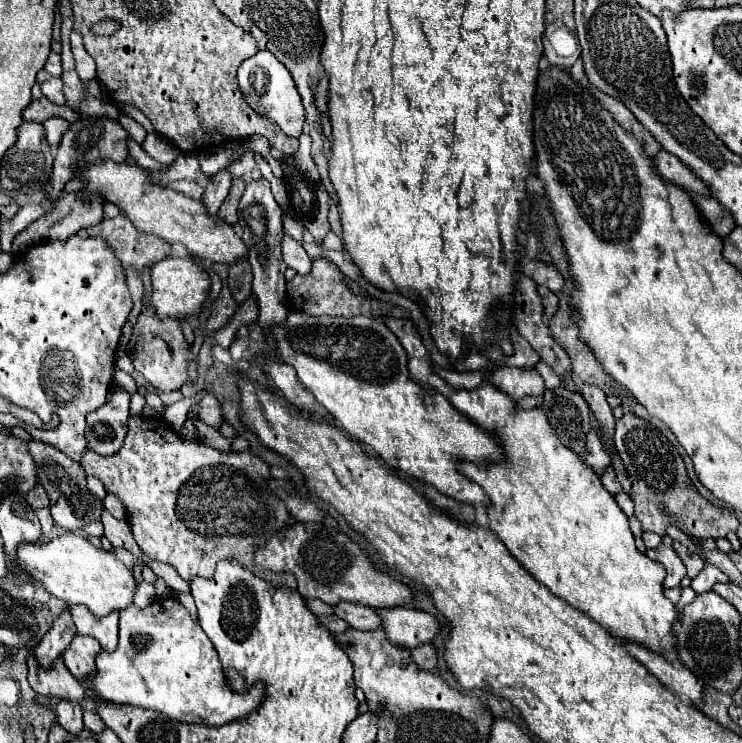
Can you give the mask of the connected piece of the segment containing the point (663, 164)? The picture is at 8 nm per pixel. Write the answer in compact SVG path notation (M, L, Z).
M660 150L660 154L654 158L654 164L656 164L656 170L662 178L684 186L690 192L710 196L710 188L706 186L706 182L698 180L698 176L686 164L682 164L682 160L674 158L674 154Z

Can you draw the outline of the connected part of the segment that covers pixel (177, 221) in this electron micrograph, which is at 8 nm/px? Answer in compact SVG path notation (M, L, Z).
M102 160L102 164L94 164L94 168L82 172L80 176L86 180L86 192L102 192L102 196L106 196L106 202L118 204L120 212L124 212L140 232L162 236L170 244L182 242L188 254L198 256L204 262L234 264L242 258L248 258L246 244L238 238L228 222L208 214L202 202L192 200L166 186L154 184L140 166Z

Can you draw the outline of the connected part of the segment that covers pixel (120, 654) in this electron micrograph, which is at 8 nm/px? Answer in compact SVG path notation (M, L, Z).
M156 598L150 606L138 608L130 606L120 612L120 642L114 652L100 652L96 658L96 674L90 678L90 684L82 682L86 694L98 694L110 702L132 704L140 708L158 710L174 720L206 726L222 726L234 720L242 720L260 708L262 698L266 696L262 682L248 686L244 692L234 692L228 684L228 676L222 670L222 662L210 638L202 632L198 618L192 618L190 612L176 598Z

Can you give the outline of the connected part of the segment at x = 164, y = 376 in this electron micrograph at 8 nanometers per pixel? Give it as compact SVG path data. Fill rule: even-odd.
M152 306L140 312L138 322L134 324L134 330L132 330L128 352L136 372L140 372L160 392L180 390L184 384L192 382L190 376L186 374L186 368L194 360L194 354L180 330L180 322L172 318L158 318Z

